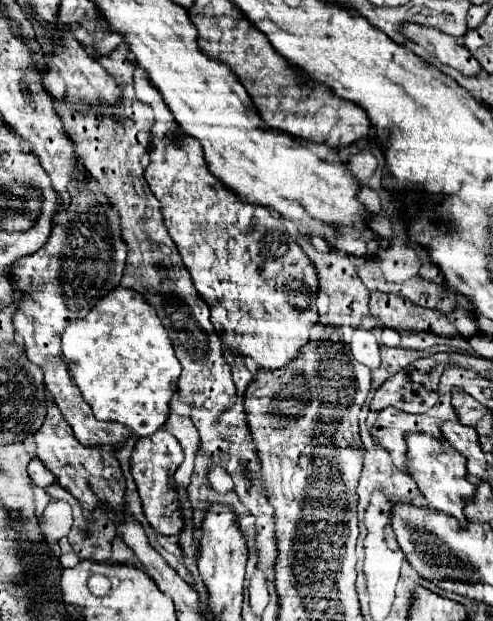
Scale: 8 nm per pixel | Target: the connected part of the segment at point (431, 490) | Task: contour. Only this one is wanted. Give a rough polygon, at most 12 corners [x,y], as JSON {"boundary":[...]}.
{"boundary":[[409,434],[409,474],[431,508],[463,514],[475,486],[445,440]]}

